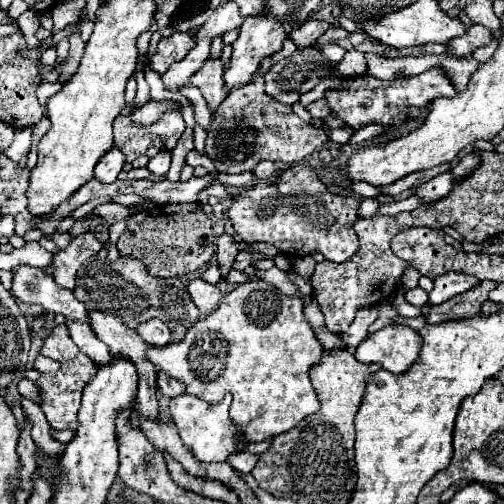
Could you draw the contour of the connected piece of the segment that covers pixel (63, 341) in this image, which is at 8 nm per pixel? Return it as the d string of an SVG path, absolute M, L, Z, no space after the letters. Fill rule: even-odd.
M57 325L51 333L51 337L47 337L41 353L49 359L55 359L61 369L55 375L41 375L41 379L37 379L37 389L41 395L41 411L45 413L49 425L53 429L71 429L75 431L79 427L77 423L77 409L81 403L81 391L83 387L93 379L93 375L97 373L97 365L83 353L79 351L79 347L73 343L73 339L69 337L69 331L65 325Z

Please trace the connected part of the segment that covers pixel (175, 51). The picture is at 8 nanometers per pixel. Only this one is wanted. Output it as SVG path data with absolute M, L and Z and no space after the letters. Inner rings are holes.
M173 33L169 39L161 39L157 43L153 57L149 59L151 69L163 75L173 63L185 59L193 45L195 45L195 37L189 37L189 33Z

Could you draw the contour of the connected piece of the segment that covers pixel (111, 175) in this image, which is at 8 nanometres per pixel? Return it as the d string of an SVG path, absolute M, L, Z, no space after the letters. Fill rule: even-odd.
M113 147L97 163L93 177L101 183L113 183L117 179L117 175L121 173L121 169L123 169L123 153L117 147Z

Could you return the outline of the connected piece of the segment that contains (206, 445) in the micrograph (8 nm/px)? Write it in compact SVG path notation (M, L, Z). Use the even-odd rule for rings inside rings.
M183 393L179 397L171 399L169 411L173 417L173 423L179 429L179 435L183 439L183 443L187 447L191 447L193 455L203 461L203 463L211 463L211 461L227 461L229 455L233 455L239 449L239 443L249 443L245 439L245 433L239 429L239 425L235 425L229 417L229 405L231 405L231 395L225 395L221 401L217 403L205 403L199 401L197 397Z

